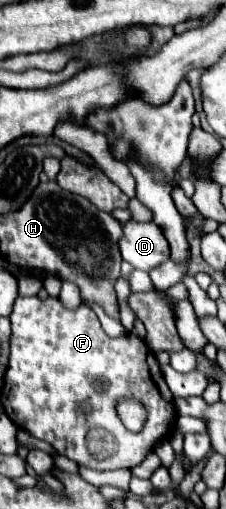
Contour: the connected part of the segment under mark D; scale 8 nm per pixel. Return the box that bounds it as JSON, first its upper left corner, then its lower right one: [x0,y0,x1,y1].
[119,221,171,273]

